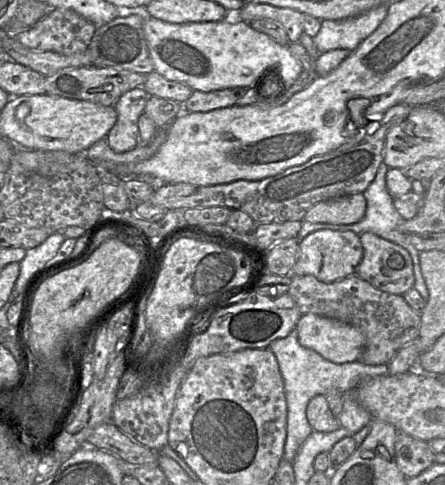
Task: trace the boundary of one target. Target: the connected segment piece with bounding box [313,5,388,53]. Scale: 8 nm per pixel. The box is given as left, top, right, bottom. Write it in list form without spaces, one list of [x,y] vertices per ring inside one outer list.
[[[378,5],[356,16],[340,20],[321,20],[321,27],[313,37],[317,50],[332,49],[353,51],[373,33],[387,14],[388,5]]]

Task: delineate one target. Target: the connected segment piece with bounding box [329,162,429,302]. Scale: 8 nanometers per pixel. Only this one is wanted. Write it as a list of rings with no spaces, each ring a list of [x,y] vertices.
[[[382,162],[377,170],[374,180],[362,193],[364,198],[366,199],[366,212],[363,219],[354,224],[331,225],[329,229],[334,231],[352,231],[357,235],[361,235],[365,232],[370,232],[376,234],[377,236],[385,240],[398,244],[399,246],[406,249],[409,252],[413,262],[413,271],[415,277],[414,289],[416,289],[420,293],[421,297],[426,302],[428,300],[429,293],[421,272],[419,251],[415,249],[415,247],[409,241],[407,241],[407,234],[404,234],[399,230],[399,225],[402,223],[402,221],[405,220],[399,215],[399,213],[394,208],[394,198],[390,195],[390,193],[387,190],[386,173],[388,169],[389,167],[384,162]]]

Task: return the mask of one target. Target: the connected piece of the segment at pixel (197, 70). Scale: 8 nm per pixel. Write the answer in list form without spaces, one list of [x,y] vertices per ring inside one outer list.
[[[146,16],[144,34],[155,71],[170,81],[185,83],[193,91],[255,87],[268,73],[275,73],[273,80],[283,97],[285,90],[293,85],[303,70],[287,45],[277,43],[237,16],[221,21],[183,24]]]

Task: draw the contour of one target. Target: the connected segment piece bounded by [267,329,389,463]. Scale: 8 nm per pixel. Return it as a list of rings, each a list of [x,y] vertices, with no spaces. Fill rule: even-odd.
[[[295,329],[287,337],[272,341],[267,348],[274,353],[277,359],[287,402],[287,433],[283,459],[292,463],[300,447],[313,431],[307,420],[306,409],[310,400],[316,395],[326,396],[331,390],[343,393],[343,409],[337,419],[340,426],[352,434],[370,425],[372,416],[356,399],[355,388],[365,377],[387,375],[389,373],[388,364],[367,365],[361,361],[342,364],[330,362],[314,350],[301,346]]]

